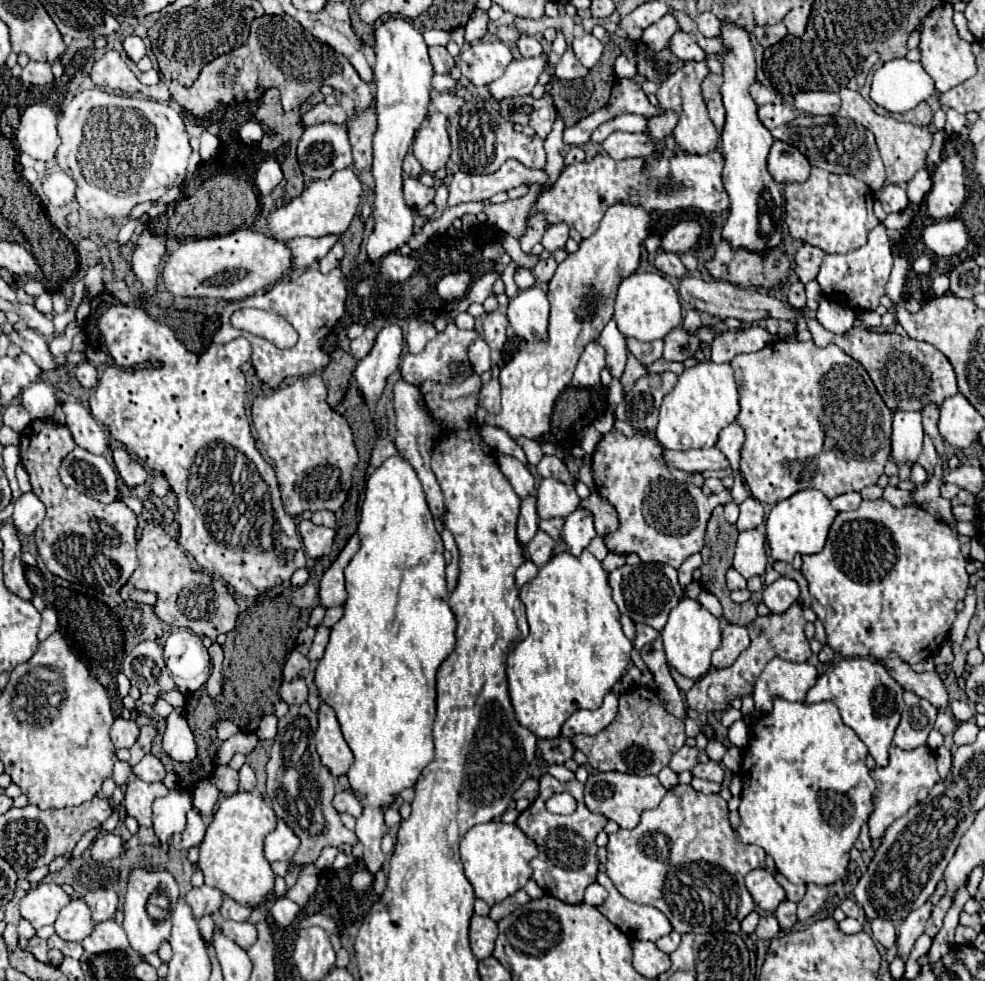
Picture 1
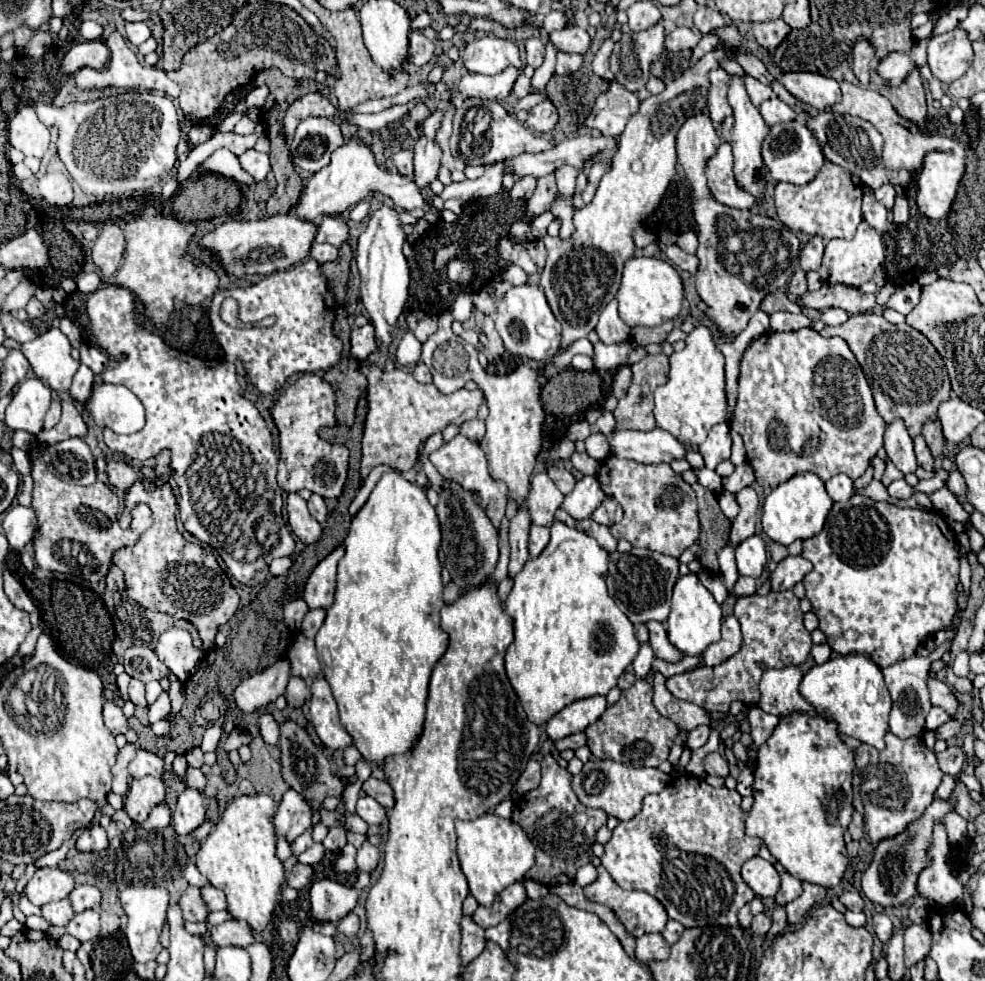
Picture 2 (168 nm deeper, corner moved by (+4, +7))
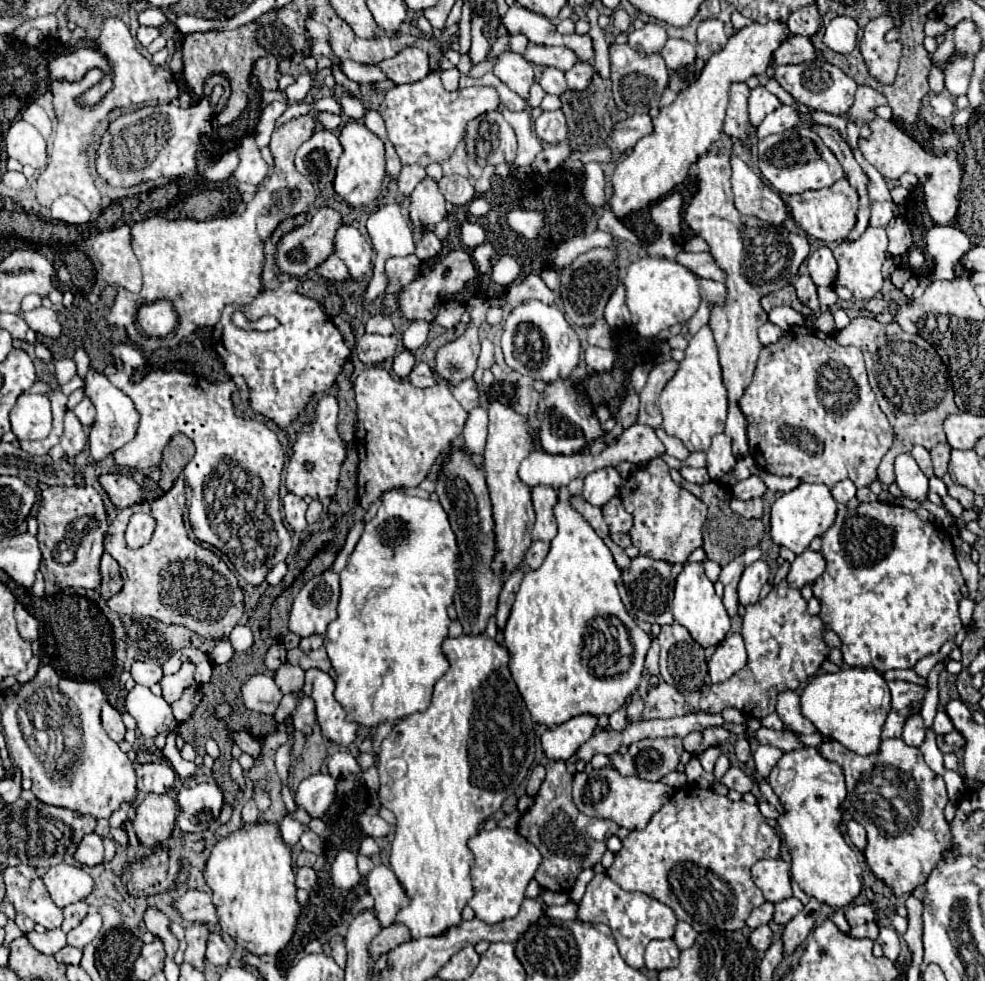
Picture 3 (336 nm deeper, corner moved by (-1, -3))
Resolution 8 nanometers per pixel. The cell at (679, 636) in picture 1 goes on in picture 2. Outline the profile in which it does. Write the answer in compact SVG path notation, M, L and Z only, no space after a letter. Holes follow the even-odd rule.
M695 573L679 575L673 587L671 599L671 615L667 619L667 633L669 641L683 653L683 655L701 655L707 645L721 639L721 605L713 599L707 587L699 581Z

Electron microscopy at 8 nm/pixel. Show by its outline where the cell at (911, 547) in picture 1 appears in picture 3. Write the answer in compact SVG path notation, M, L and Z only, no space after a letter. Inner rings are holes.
M876 501L876 503L860 503L858 509L848 509L846 505L838 505L838 517L836 517L834 525L822 535L822 549L820 549L820 553L822 553L822 557L826 559L826 571L812 583L812 591L814 591L814 597L820 601L820 607L822 607L822 609L820 609L820 619L824 621L824 627L826 627L826 629L832 629L832 631L840 637L840 643L842 643L842 645L840 645L840 651L842 651L842 655L844 655L844 663L846 663L846 665L850 665L850 667L870 667L870 669L876 669L878 673L886 673L886 671L890 671L890 669L912 669L918 659L922 659L922 657L926 657L926 655L930 655L930 653L936 653L948 639L954 639L956 633L962 629L962 621L960 621L960 615L958 615L958 605L960 605L960 601L962 601L962 591L960 591L960 587L964 587L964 577L962 577L960 567L958 567L958 561L956 561L956 553L954 553L954 545L952 545L950 533L948 533L946 529L940 529L940 527L934 525L934 523L922 521L914 511L910 511L910 509L902 507L902 505L880 503L880 501Z

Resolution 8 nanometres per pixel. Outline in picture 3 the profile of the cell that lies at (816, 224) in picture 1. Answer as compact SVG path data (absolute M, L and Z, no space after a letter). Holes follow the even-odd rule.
M836 181L828 189L820 191L810 191L810 193L800 193L800 195L790 195L786 197L786 205L790 209L790 215L794 223L810 237L820 239L824 243L840 243L844 241L850 231L856 225L856 215L858 215L858 191L846 181Z

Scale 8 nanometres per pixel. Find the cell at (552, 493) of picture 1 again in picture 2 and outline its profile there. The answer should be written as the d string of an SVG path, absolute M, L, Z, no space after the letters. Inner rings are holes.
M545 471L535 473L531 477L531 491L527 499L527 511L531 515L531 521L535 525L551 527L555 511L563 503L563 493L557 489L557 485L549 479Z

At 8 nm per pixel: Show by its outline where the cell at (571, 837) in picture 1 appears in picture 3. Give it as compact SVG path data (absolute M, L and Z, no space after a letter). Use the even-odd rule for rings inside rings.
M550 761L546 765L546 779L544 779L538 795L534 797L534 805L518 821L518 833L522 833L522 837L526 837L532 845L536 845L536 849L542 853L542 865L536 871L538 885L542 889L560 891L560 893L568 893L574 887L578 873L582 869L592 869L602 859L602 855L606 851L606 835L608 837L614 835L616 829L618 829L618 825L614 825L612 821L594 819L594 817L588 817L578 811L578 807L572 801L572 775L566 771L564 761Z

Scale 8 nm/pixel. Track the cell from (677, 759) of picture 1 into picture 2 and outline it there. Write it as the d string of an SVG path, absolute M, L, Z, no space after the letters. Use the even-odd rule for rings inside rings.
M701 725L701 727L695 727L693 731L689 731L689 737L687 737L687 747L689 749L697 749L697 747L703 747L707 743L707 737L711 733L711 727L709 725Z

